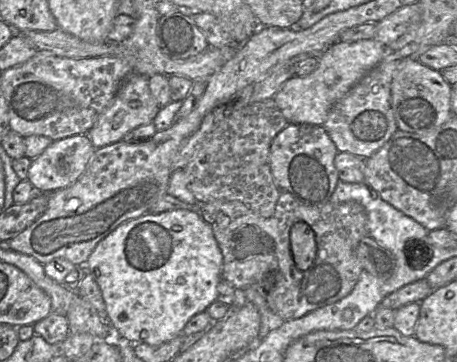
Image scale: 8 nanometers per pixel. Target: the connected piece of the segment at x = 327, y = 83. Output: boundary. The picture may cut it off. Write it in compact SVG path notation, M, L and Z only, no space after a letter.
M374 39L336 42L319 57L318 68L307 77L294 75L274 96L288 123L323 126L333 106L384 59L385 45Z

